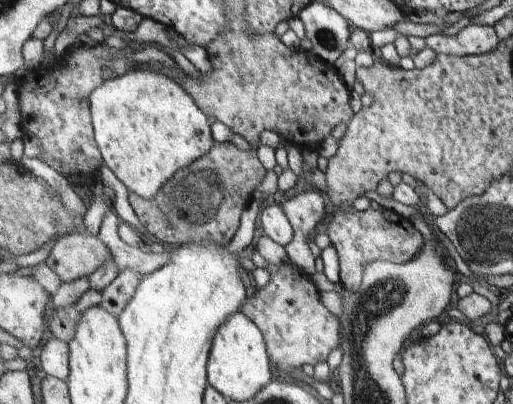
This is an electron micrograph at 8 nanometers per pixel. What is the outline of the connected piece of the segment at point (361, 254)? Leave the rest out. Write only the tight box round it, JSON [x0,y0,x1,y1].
[328,207,426,293]

